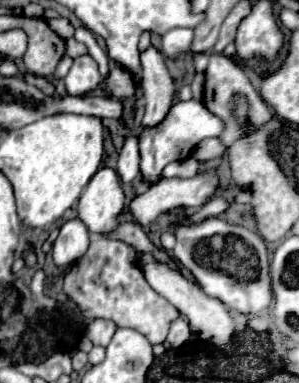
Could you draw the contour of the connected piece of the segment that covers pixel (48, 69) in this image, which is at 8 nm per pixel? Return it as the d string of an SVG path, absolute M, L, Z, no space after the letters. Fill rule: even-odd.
M31 18L33 36L27 42L23 64L29 72L45 78L53 78L57 64L65 56L65 40L55 34L43 18Z

